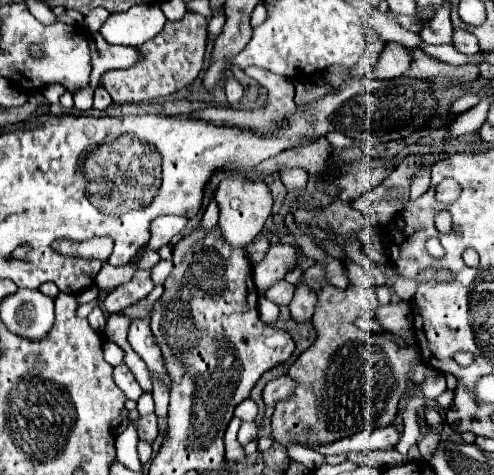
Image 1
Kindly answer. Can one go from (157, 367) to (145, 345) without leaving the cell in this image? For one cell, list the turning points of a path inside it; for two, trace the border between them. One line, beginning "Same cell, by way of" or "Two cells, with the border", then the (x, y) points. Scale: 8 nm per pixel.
Same cell, by way of (150, 356)

